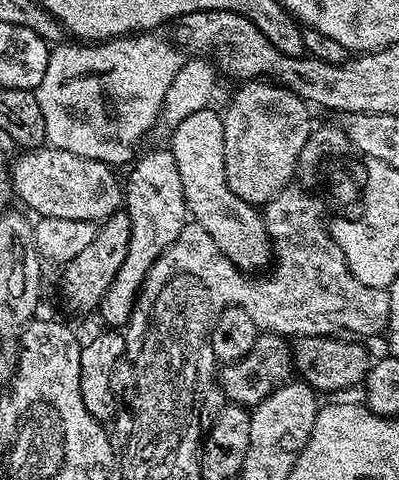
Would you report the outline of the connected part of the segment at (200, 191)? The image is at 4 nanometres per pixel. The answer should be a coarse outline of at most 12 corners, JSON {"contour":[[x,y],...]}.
{"contour":[[222,115],[171,130],[187,212],[237,267],[271,262],[265,216],[228,188]]}

